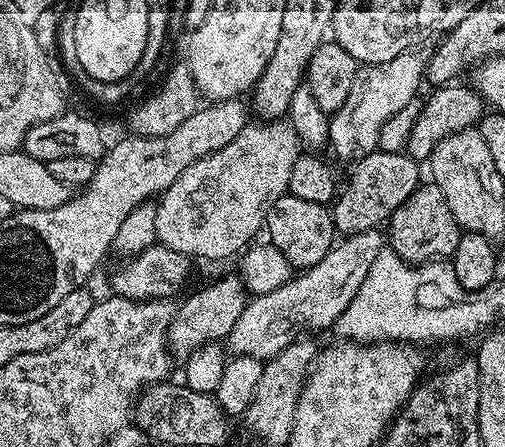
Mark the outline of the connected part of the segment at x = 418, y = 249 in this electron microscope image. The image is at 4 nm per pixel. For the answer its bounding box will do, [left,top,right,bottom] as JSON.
[389,183,463,265]

